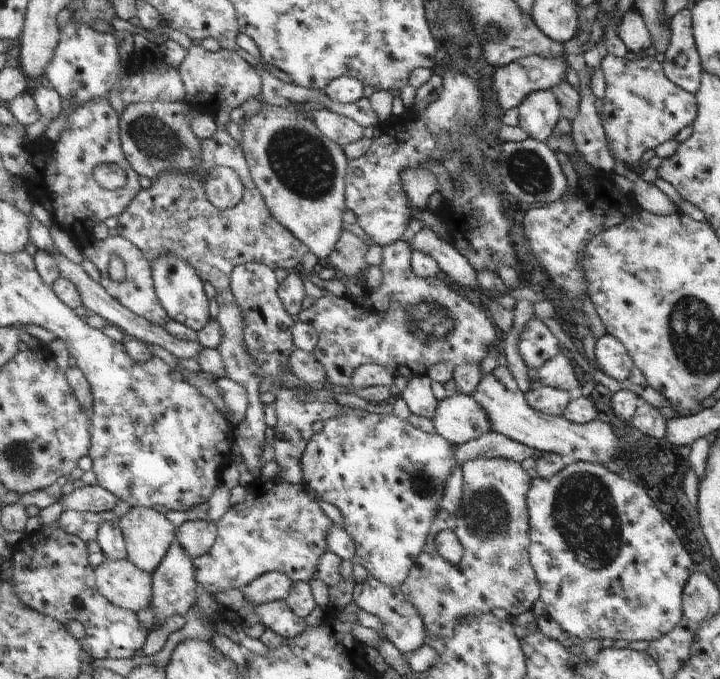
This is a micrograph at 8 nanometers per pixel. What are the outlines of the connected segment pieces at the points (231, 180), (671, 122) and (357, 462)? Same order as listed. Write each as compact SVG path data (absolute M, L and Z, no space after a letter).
M201 44L189 48L189 56L179 68L179 72L187 88L187 96L183 102L177 104L153 102L153 104L125 106L125 112L121 116L123 150L129 162L133 164L133 168L137 170L137 174L147 176L151 182L157 182L157 178L163 178L167 174L185 174L185 176L203 178L203 186L209 200L219 210L231 210L241 204L247 188L241 176L233 168L205 166L205 158L203 158L205 142L195 134L191 126L191 116L193 114L215 116L219 110L239 108L249 98L261 98L263 78L239 54L223 48L209 52Z
M607 54L599 68L605 76L605 96L601 124L609 142L609 152L625 166L641 162L645 150L655 150L659 144L673 140L683 126L691 126L697 118L697 100L665 78L661 64L655 58L629 62Z
M341 406L341 414L323 422L323 430L313 434L301 458L305 476L303 484L311 494L337 506L343 516L343 528L357 542L357 562L361 562L383 584L401 588L429 544L433 524L443 508L441 502L445 500L449 478L455 470L461 470L461 462L455 456L457 448L459 446L449 442L445 436L437 432L427 434L393 414L379 416L359 408Z

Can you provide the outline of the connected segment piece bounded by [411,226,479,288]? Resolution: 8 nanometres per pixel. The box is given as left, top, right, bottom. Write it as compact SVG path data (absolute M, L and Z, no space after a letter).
M421 226L419 232L411 238L411 248L431 254L439 262L439 266L443 268L445 278L455 280L459 286L475 288L479 284L477 270L469 262L469 258L465 254L461 254L451 242L437 236L431 228Z

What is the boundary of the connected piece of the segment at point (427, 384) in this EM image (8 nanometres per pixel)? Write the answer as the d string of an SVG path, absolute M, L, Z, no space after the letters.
M427 374L425 376L411 376L409 382L407 382L407 388L401 392L399 398L405 400L405 404L409 406L411 414L417 414L417 416L425 416L429 420L435 418L435 412L437 412L437 406L439 406L439 400L433 396L433 378L429 378Z

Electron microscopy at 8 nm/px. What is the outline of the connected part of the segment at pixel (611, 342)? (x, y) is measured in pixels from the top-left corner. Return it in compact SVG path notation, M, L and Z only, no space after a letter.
M603 334L601 338L595 340L593 354L595 354L595 362L599 364L601 372L605 372L607 376L611 376L615 380L629 378L631 370L635 368L625 346L611 334Z

